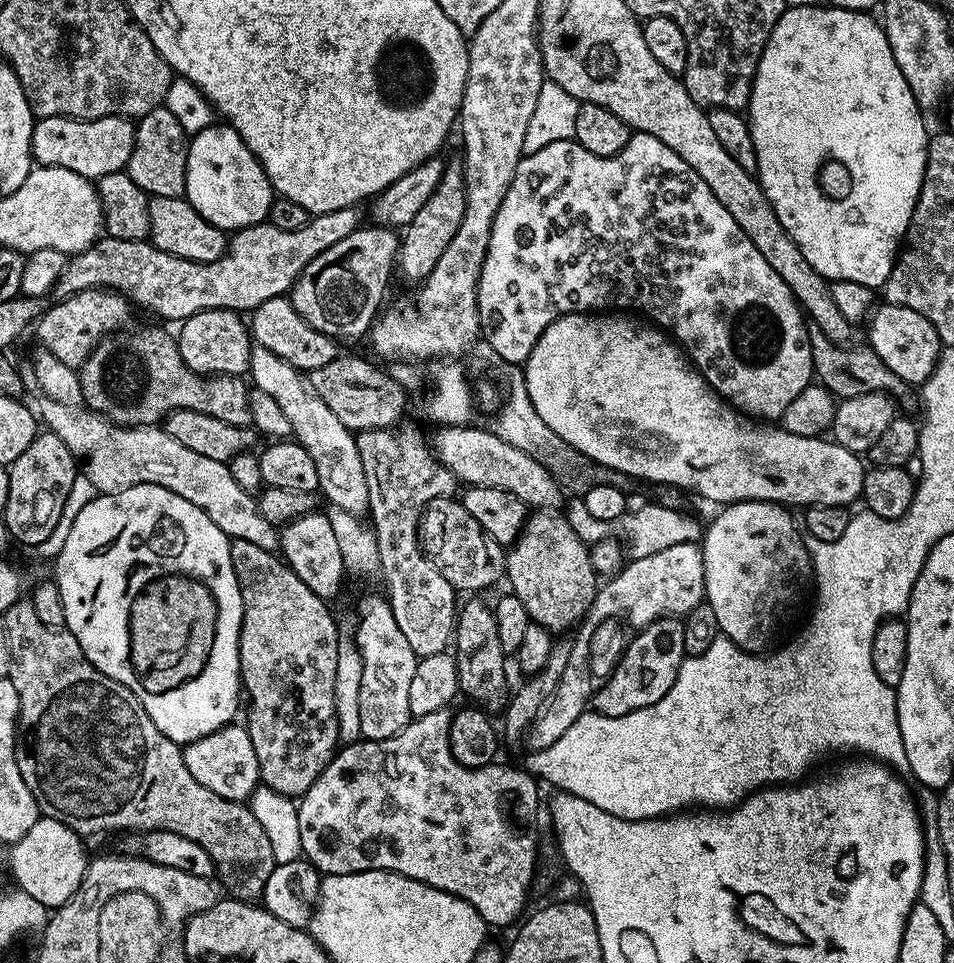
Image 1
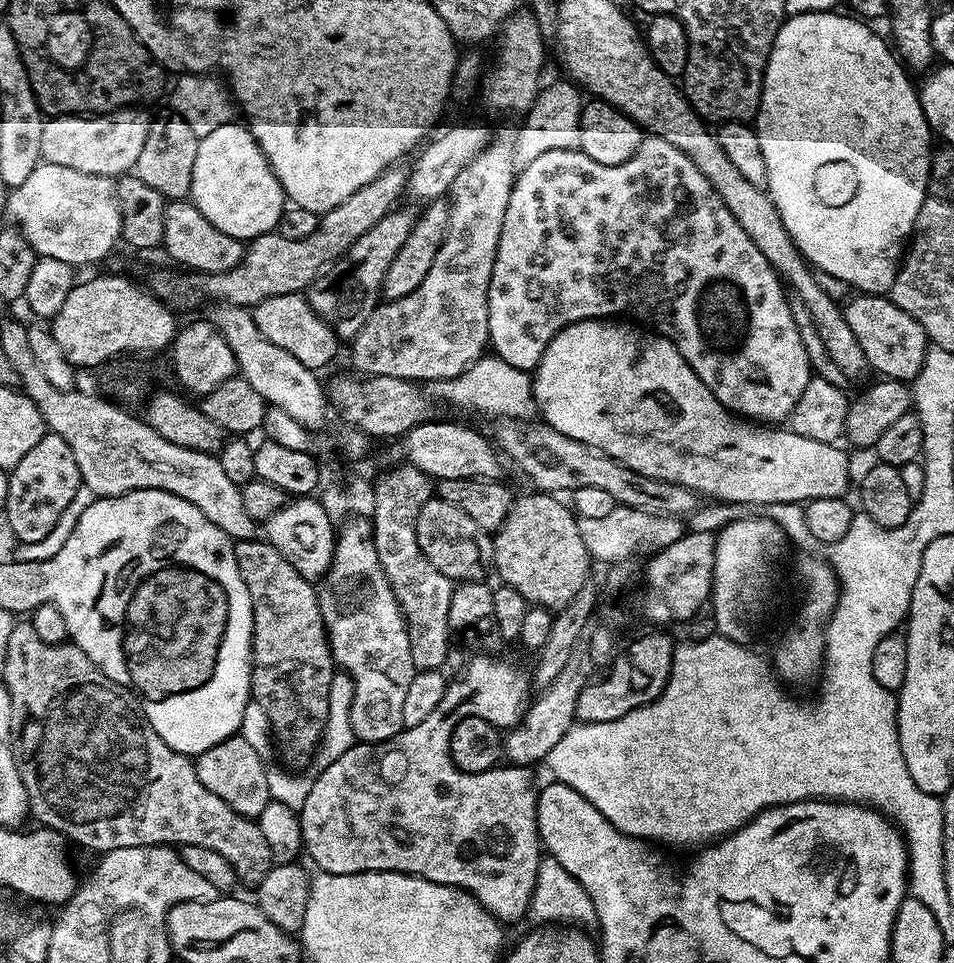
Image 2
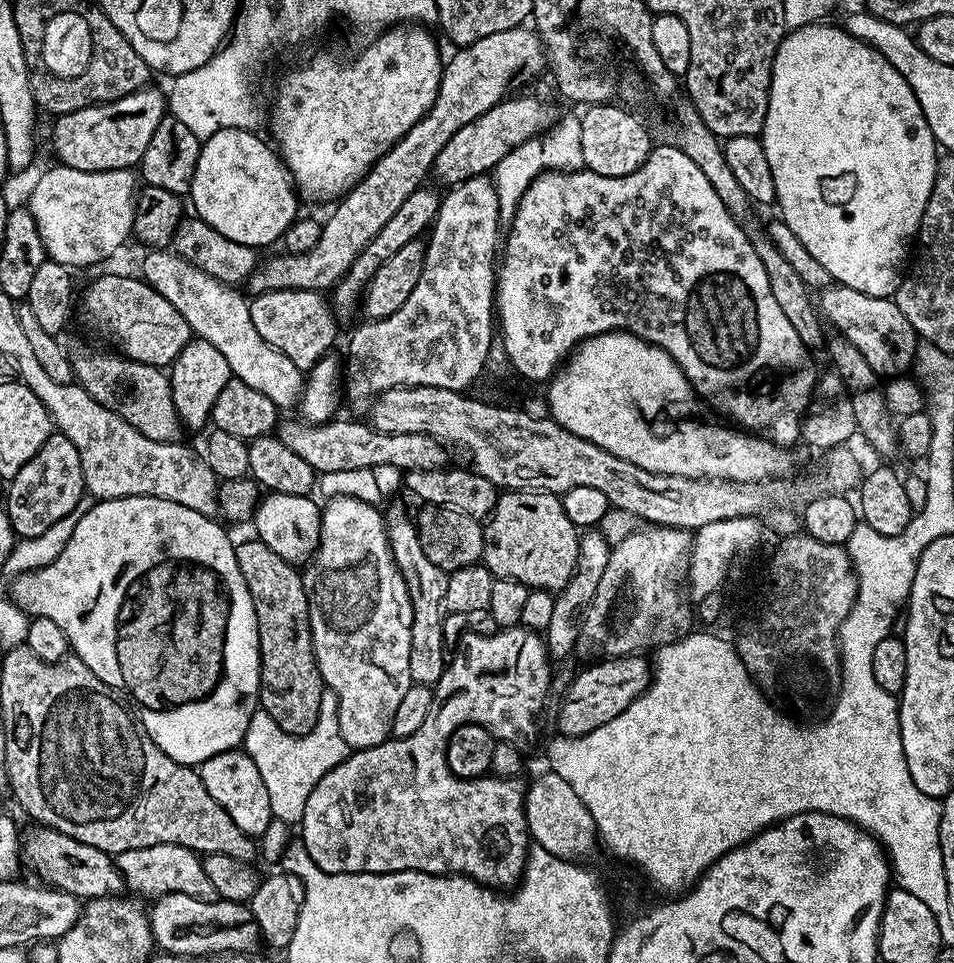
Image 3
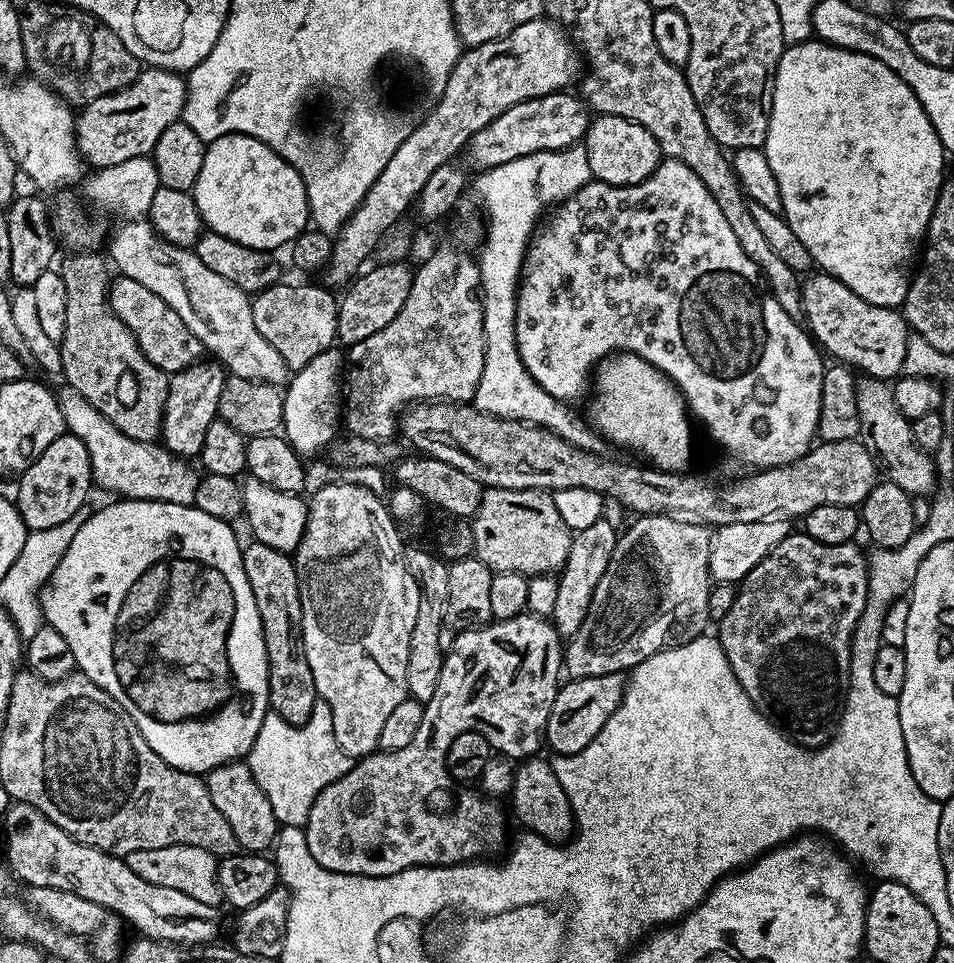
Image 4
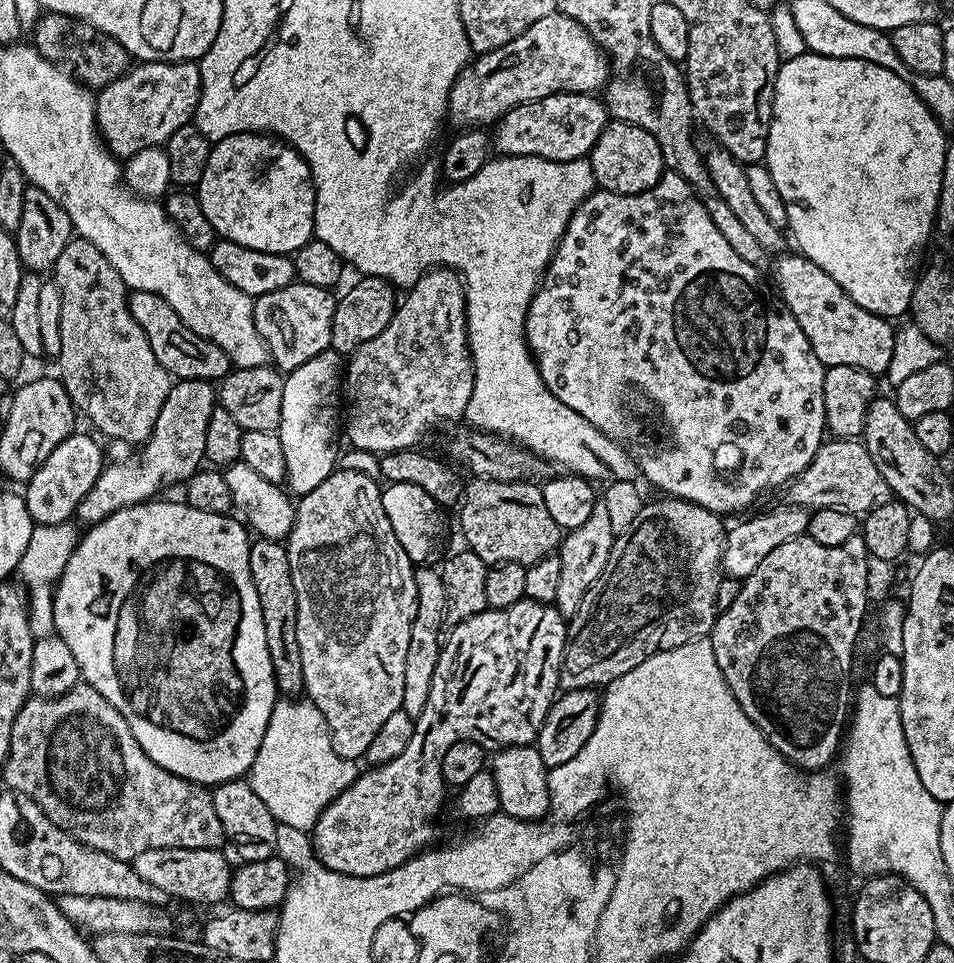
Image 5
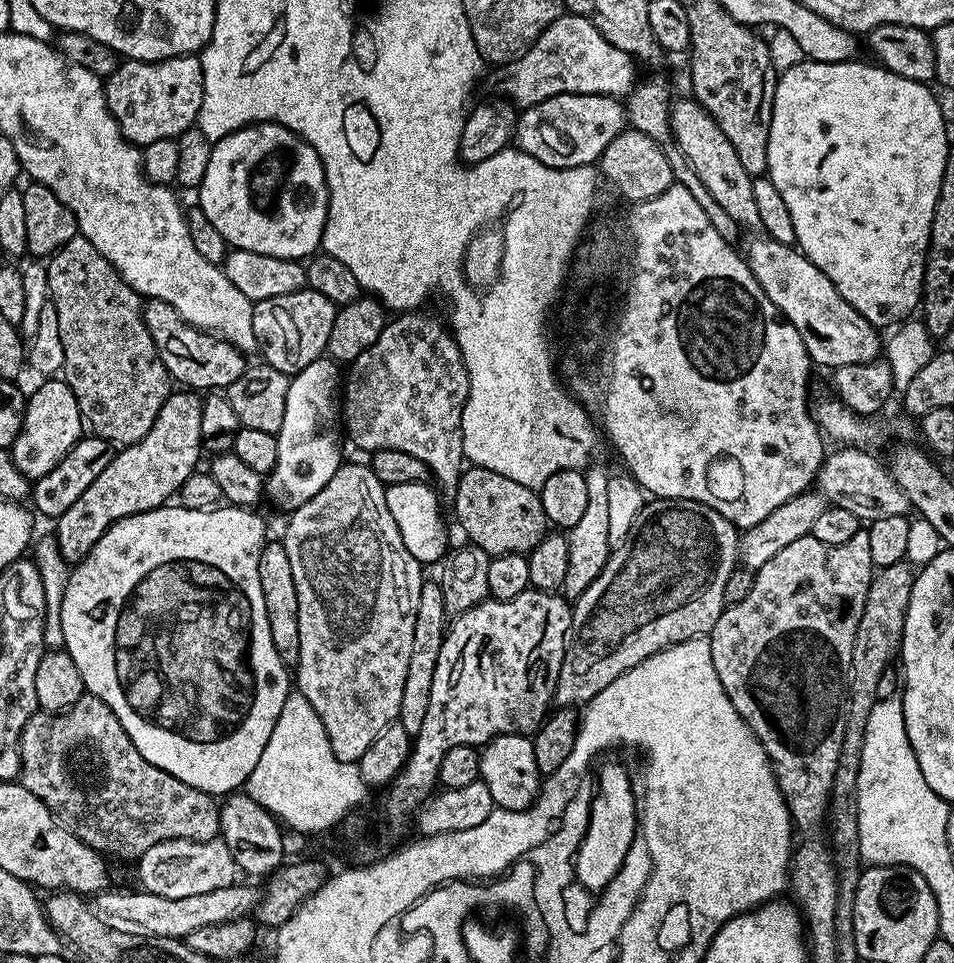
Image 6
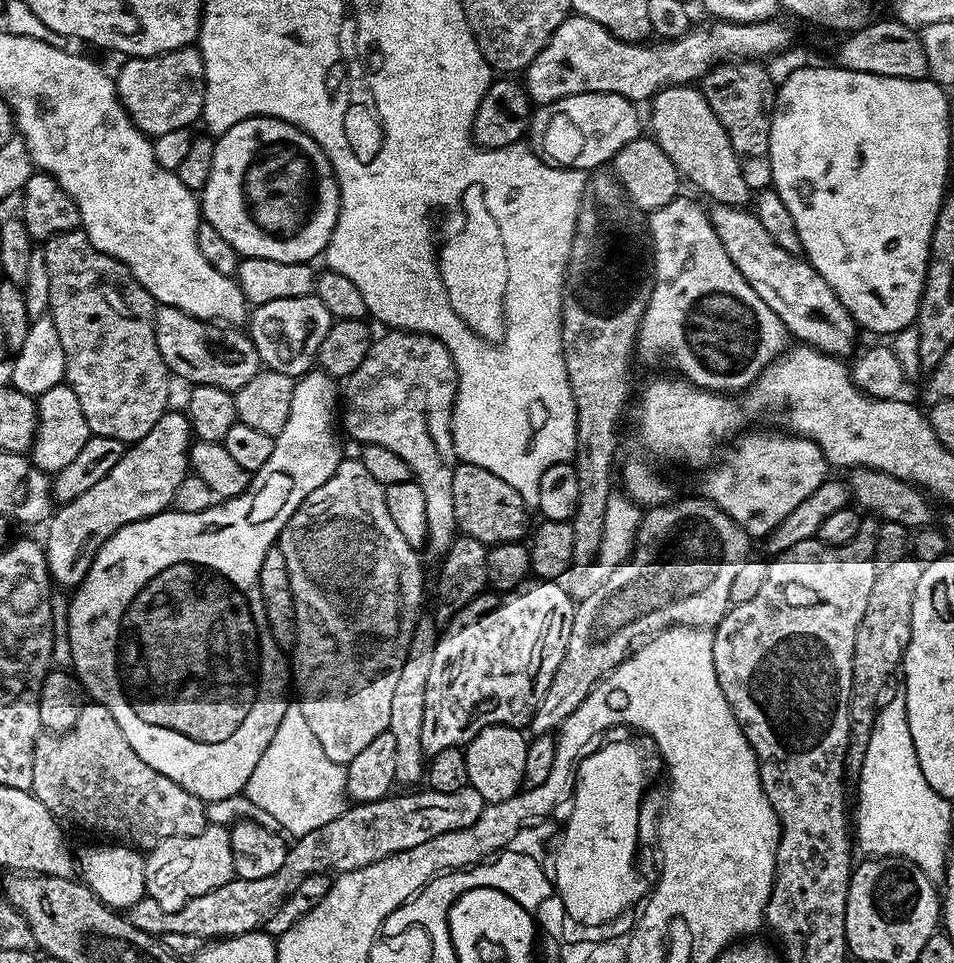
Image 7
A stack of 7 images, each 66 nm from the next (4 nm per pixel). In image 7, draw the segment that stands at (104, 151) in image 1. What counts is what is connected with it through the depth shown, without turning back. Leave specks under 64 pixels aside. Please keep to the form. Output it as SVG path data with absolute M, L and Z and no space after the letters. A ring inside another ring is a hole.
M195 47L179 48L161 56L138 56L123 61L120 73L115 73L116 96L132 119L133 126L149 138L170 134L170 130L191 129L192 123L201 119L204 111L204 59Z

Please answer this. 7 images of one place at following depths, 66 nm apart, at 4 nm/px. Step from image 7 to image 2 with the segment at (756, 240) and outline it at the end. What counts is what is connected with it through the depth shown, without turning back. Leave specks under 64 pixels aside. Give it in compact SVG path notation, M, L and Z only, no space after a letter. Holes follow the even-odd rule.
M856 294L847 303L843 305L844 317L866 354L869 369L890 380L915 380L930 347L926 330L922 330L920 323L884 294Z

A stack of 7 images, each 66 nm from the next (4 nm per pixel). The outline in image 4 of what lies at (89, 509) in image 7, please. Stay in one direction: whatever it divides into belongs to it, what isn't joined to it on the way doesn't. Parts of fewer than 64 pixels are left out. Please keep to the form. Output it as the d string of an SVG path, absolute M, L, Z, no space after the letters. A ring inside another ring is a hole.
M193 362L181 372L173 372L167 377L168 393L164 399L162 443L176 456L199 457L202 441L206 438L206 430L210 422L218 418L218 398L222 398L226 372L219 363L204 363Z

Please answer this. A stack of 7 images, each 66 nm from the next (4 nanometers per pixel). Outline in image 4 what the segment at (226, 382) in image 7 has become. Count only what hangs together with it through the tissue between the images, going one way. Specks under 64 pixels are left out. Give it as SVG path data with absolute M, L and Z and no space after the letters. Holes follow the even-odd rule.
M117 275L110 284L110 303L118 318L132 331L138 346L146 354L146 358L154 366L158 366L165 374L181 372L189 364L199 361L206 349L190 326L170 310L154 290L142 286L142 282L134 282L134 278Z

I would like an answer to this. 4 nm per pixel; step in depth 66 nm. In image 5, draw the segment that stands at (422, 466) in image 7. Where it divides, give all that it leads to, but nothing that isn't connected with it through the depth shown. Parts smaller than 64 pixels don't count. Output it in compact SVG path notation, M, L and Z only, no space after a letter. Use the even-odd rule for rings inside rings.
M431 268L424 273L424 277L418 283L407 289L408 296L399 301L396 305L396 312L390 318L386 330L378 334L378 338L370 338L362 346L358 346L356 352L351 353L346 360L346 379L342 384L342 396L346 401L346 419L342 428L348 432L348 440L356 448L361 448L364 452L397 452L403 448L416 448L419 440L427 434L431 428L436 428L439 424L452 424L464 420L464 411L470 402L470 394L474 390L474 370L472 369L472 351L468 349L468 304L464 300L464 282L459 272L450 268Z

